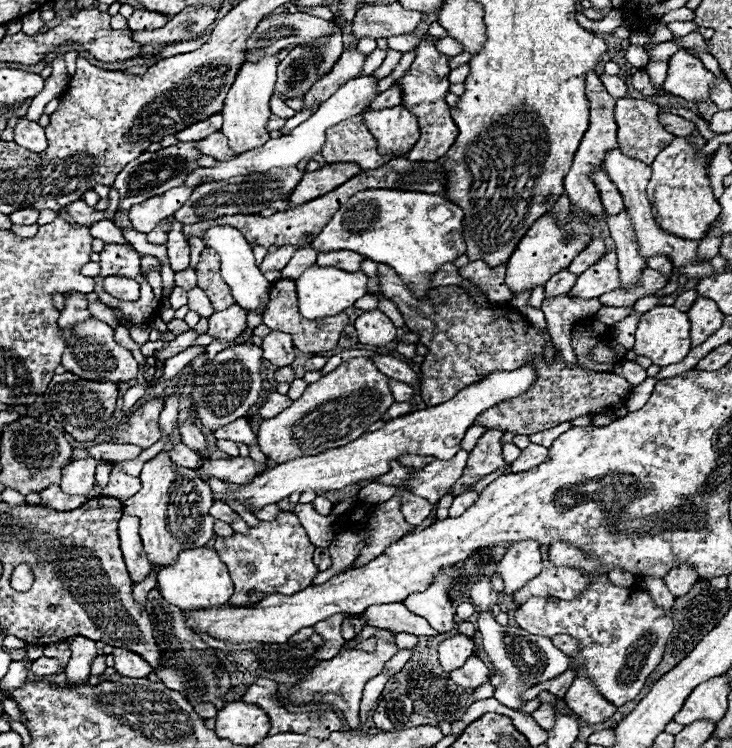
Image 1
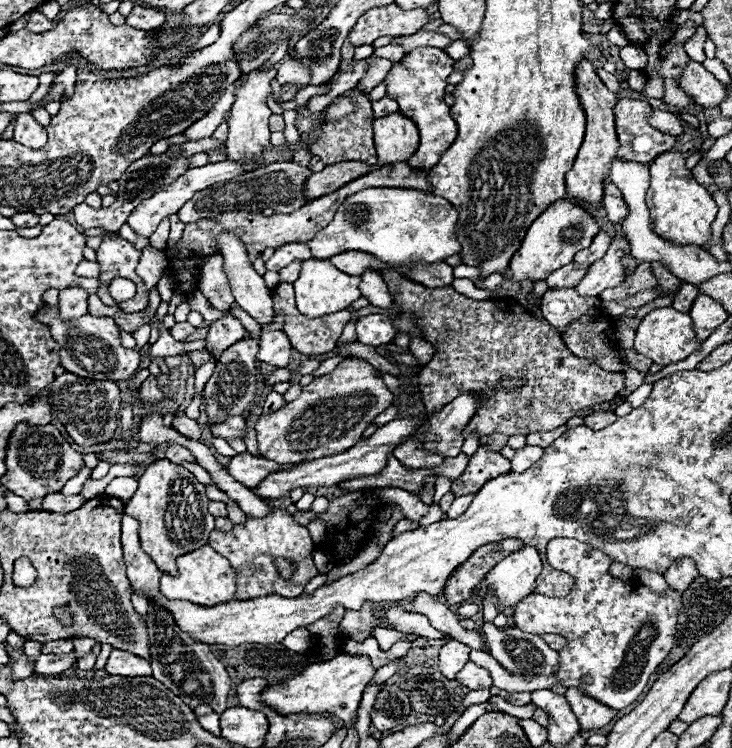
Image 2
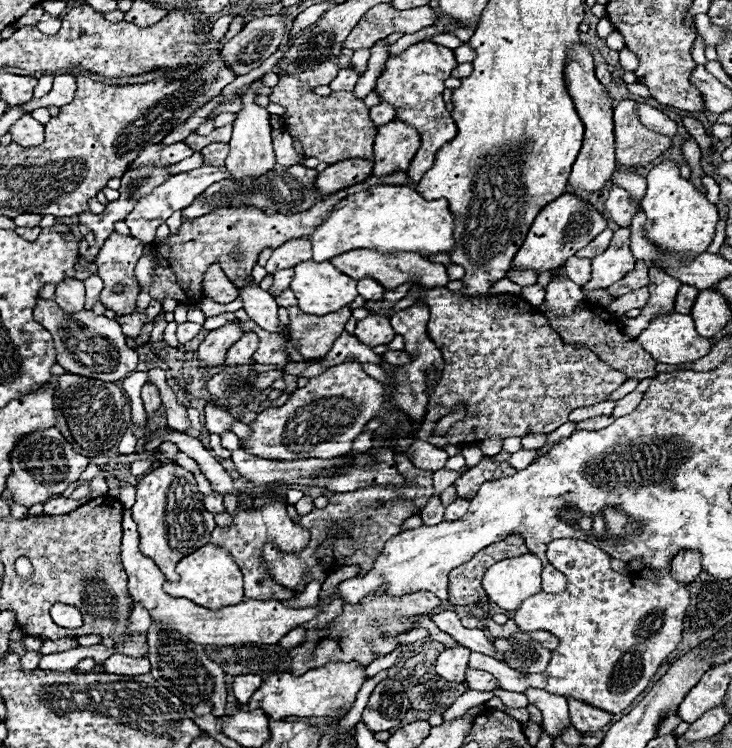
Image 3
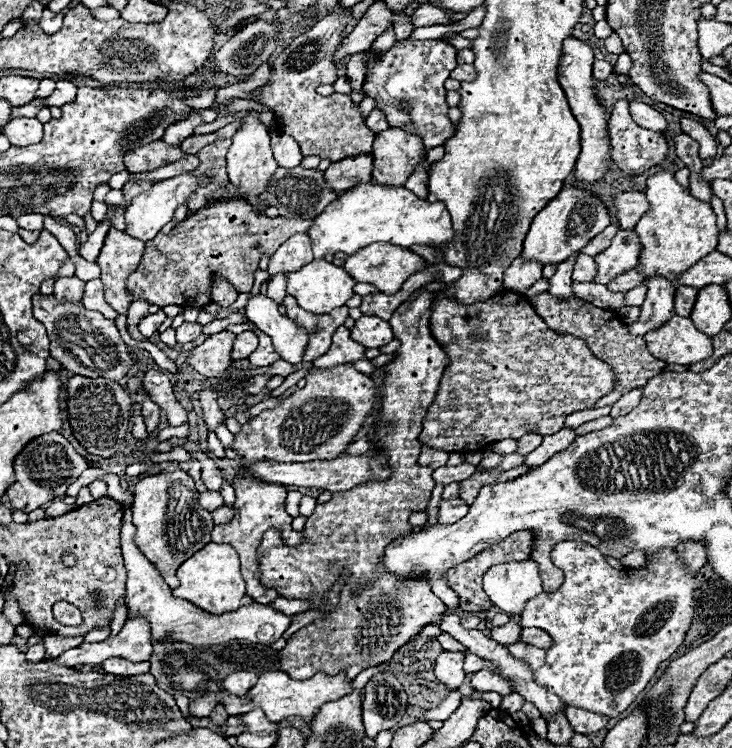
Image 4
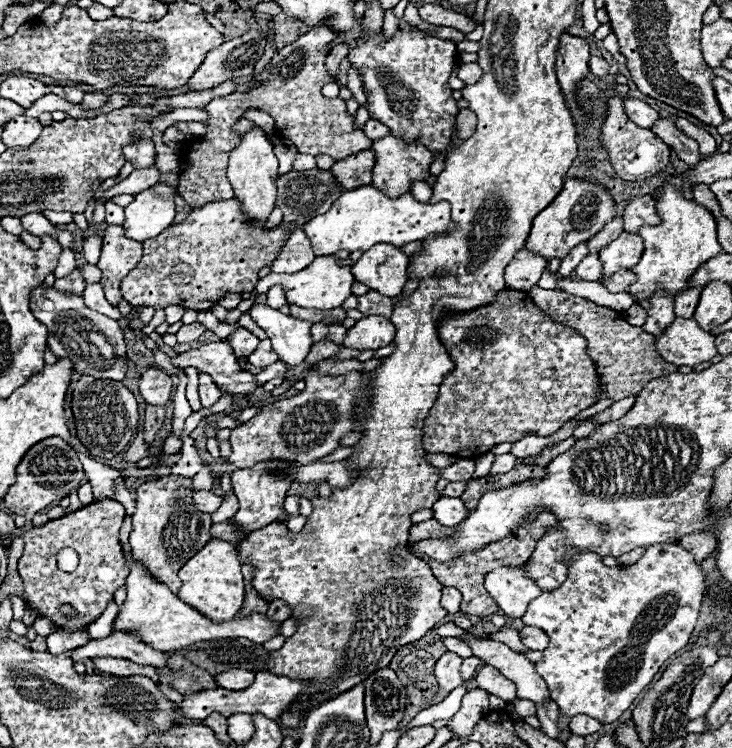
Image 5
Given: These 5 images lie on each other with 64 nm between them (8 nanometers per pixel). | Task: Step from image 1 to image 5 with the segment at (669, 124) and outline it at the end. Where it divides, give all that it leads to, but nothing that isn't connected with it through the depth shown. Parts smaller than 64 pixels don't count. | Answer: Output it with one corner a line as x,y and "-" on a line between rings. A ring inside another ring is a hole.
630,98
624,100
624,112
632,122
636,122
638,126
644,126
644,128
650,128
660,118
658,112
642,100
630,100

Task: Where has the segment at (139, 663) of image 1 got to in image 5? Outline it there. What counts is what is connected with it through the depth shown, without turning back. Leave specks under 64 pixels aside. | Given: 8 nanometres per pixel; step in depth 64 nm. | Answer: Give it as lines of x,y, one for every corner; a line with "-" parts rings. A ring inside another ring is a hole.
96,658
94,666
96,666
96,670
100,670
104,674
112,674
112,676
140,674
140,676
152,678
154,682
158,680
158,672
152,666
140,666
140,664
136,664
132,660
126,660
126,658

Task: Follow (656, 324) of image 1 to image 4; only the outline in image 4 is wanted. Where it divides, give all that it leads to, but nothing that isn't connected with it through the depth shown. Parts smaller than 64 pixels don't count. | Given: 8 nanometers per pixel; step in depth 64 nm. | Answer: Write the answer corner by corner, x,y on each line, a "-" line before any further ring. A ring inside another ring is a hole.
674,316
658,330
648,332
644,338
648,350
668,364
692,366
710,358
714,352
712,338
700,332
690,318
682,316

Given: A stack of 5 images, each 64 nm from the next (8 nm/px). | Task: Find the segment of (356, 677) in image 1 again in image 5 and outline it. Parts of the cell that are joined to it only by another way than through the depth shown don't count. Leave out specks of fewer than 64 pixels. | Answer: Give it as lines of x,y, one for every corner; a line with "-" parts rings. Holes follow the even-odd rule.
258,672
256,680
252,686
244,688
244,690
226,690
226,688
214,688
214,690
202,690
202,692
194,692
184,696
182,704
176,708
184,718
192,718
192,720
204,720
208,718
212,712
218,712
222,716
232,716
232,714
240,714
240,712
250,712
250,714
264,714
266,718
276,720
282,710
286,710
300,692
304,692
308,684
300,682
300,680
290,680
286,676
274,676
268,672

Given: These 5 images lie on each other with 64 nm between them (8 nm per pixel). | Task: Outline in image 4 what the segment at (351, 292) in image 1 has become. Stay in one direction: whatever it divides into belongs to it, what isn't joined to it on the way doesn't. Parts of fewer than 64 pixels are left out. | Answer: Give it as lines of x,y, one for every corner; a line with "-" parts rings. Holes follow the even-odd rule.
312,260
308,266
300,268
298,272
286,274
286,292
288,296
294,296
298,306
314,312
314,314
326,314
334,308
340,308
346,304
346,300
354,294
354,278
342,268
342,266
334,266
332,262
326,260

